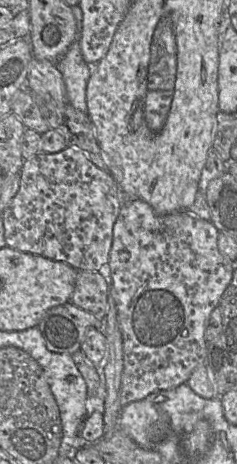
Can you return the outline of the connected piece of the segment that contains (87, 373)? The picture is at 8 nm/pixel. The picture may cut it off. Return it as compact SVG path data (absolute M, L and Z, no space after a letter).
M78 350L71 354L74 363L81 373L87 387L87 414L94 411L103 412L106 396L106 384L101 367L96 367L84 354Z

